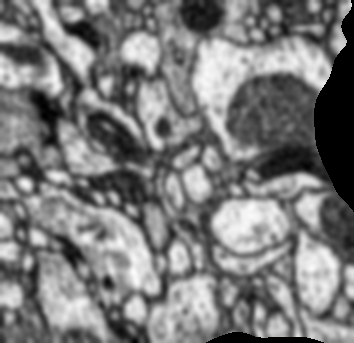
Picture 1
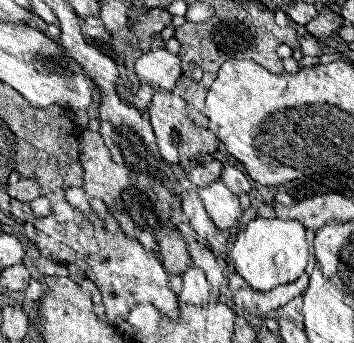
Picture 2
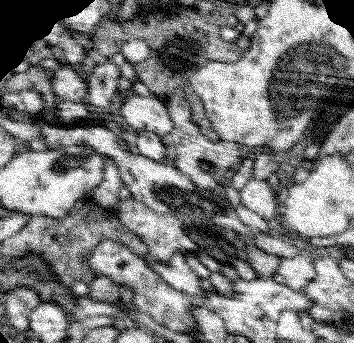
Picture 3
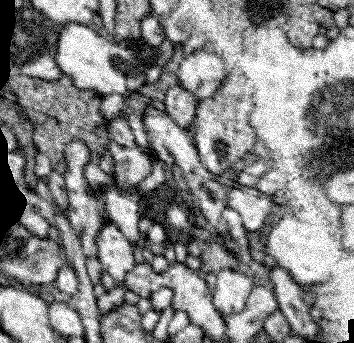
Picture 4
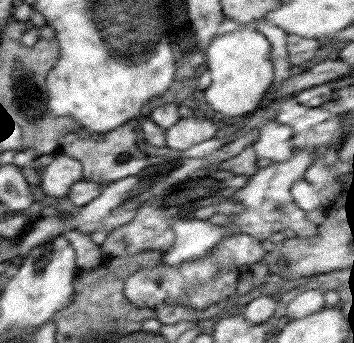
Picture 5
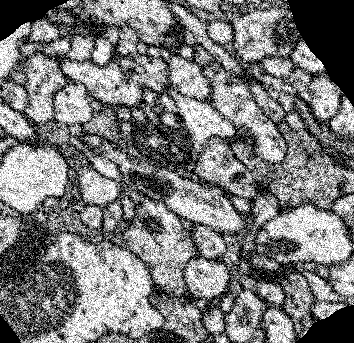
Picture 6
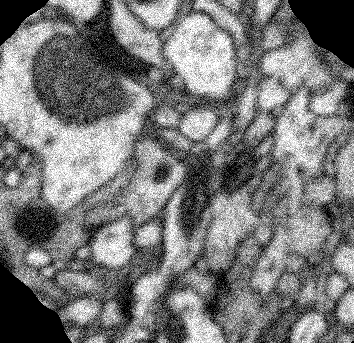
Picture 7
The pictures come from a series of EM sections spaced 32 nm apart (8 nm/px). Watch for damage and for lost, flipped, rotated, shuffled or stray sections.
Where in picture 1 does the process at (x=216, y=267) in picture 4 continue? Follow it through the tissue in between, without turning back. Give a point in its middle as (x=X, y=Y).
(x=153, y=212)

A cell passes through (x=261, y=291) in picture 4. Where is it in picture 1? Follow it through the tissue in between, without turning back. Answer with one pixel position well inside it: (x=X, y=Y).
(x=185, y=320)

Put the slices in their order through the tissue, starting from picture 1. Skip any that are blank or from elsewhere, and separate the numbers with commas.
1, 2, 7, 3, 5, 6, 4

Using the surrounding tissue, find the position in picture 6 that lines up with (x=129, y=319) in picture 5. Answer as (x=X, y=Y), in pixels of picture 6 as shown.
(x=301, y=145)

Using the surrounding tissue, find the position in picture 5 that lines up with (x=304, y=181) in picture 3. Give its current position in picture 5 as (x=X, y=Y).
(x=210, y=80)

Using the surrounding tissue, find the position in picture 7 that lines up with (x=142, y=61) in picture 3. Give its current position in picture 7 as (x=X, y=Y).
(x=48, y=253)

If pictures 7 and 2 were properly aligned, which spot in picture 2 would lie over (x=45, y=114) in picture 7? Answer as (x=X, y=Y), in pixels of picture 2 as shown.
(x=310, y=100)

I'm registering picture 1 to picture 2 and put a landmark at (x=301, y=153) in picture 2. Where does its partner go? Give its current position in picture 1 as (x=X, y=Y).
(x=265, y=128)

